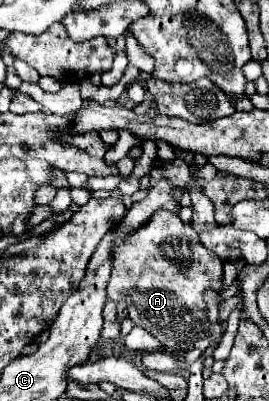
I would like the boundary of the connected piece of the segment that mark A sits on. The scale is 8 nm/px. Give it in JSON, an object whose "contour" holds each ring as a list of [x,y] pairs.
{"contour":[[[156,211],[142,229],[132,233],[122,233],[114,249],[114,267],[106,291],[108,291],[108,299],[116,303],[126,301],[128,319],[134,321],[138,327],[146,329],[150,335],[154,335],[164,347],[176,351],[190,351],[190,349],[206,351],[210,345],[214,345],[214,341],[218,343],[220,339],[218,335],[224,333],[224,325],[226,325],[226,321],[222,319],[210,323],[206,317],[206,303],[204,303],[204,291],[212,289],[218,293],[218,297],[224,291],[223,264],[216,254],[208,253],[204,249],[198,237],[186,233],[188,227],[190,225],[184,223],[176,213]]]}

